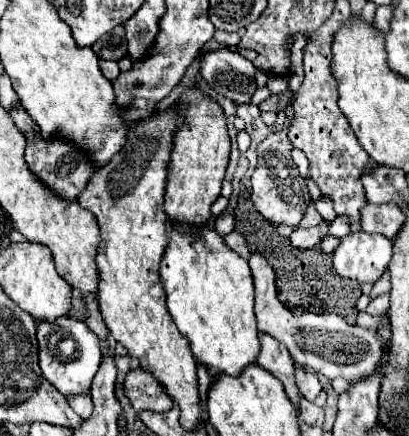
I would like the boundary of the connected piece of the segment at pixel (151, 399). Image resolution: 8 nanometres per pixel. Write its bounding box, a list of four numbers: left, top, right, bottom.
[124,369,174,411]

